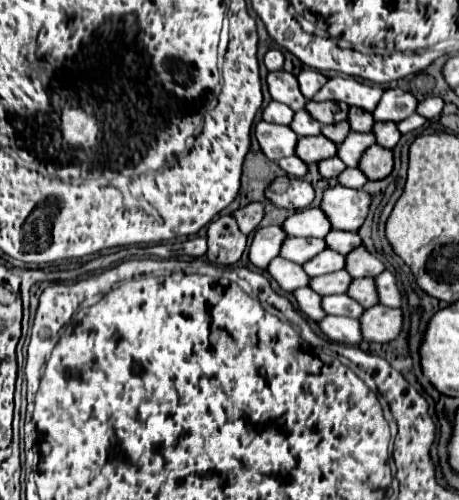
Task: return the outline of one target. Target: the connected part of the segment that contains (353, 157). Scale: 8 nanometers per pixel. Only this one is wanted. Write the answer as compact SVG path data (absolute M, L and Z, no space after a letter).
M352 131L344 143L338 145L338 157L348 165L348 167L358 167L362 159L362 151L366 151L370 145L374 145L374 133L358 133Z

